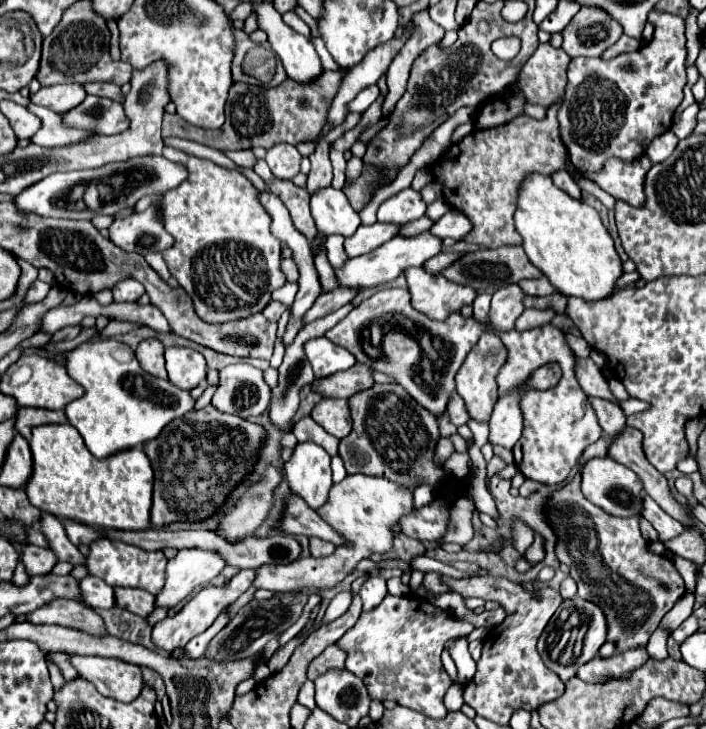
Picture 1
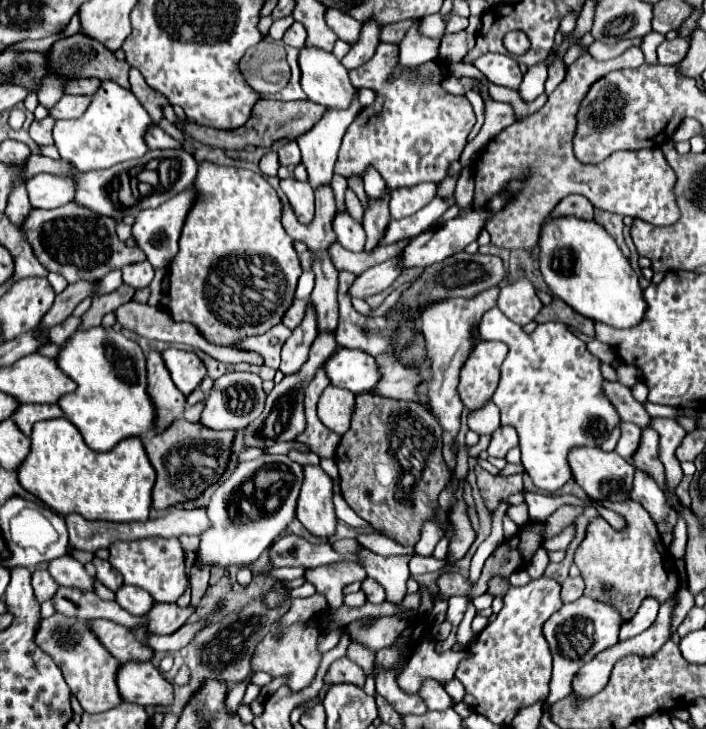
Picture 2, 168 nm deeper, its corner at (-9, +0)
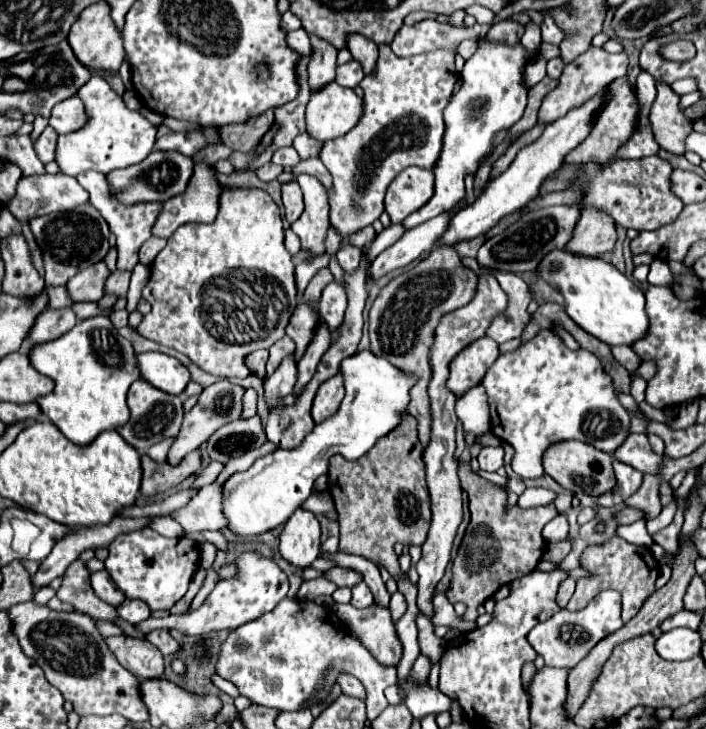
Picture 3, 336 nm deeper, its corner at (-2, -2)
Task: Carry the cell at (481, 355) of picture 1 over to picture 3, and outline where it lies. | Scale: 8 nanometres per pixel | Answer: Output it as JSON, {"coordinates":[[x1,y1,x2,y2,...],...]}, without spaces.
{"coordinates":[[481,337,479,341,473,341,469,347,453,357,447,389,453,391,457,397,465,395,473,385,481,381,481,377,487,373,489,365,493,365,497,357,499,347,491,337]]}

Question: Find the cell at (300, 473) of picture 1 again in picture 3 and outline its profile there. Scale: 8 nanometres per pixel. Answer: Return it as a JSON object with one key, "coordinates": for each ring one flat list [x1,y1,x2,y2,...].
{"coordinates":[[297,509,279,535,279,555,293,567,307,569,319,557,319,521,313,513]]}

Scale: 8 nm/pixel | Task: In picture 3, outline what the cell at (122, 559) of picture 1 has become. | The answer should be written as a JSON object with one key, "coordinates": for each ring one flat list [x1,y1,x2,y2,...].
{"coordinates":[[151,529,117,535,109,545,105,569,127,599,141,599,151,611,169,611,185,593,199,569,199,547,187,537,163,537]]}

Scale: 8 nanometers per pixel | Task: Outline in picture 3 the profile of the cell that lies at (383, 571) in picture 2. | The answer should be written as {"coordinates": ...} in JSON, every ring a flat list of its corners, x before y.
{"coordinates":[[335,604,333,611,381,665,399,665,403,645,397,637,397,629,389,609,383,609,379,605,356,609,351,604]]}

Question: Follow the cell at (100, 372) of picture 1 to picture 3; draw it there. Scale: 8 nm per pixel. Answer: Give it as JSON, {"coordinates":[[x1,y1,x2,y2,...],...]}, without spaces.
{"coordinates":[[109,317,79,321,59,339,33,345,29,361,55,383,49,395,37,399,41,413,75,445,89,445,101,431,127,423,129,409,125,397,129,385,139,379,139,369,131,343,117,333]]}

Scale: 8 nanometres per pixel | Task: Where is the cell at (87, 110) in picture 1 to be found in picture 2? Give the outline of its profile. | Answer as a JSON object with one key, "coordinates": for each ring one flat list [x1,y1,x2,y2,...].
{"coordinates":[[152,125,152,129,148,129,148,133,144,135,144,141,150,149,174,149,180,147,178,141,174,141,170,135,164,133,164,129,160,129,158,125]]}

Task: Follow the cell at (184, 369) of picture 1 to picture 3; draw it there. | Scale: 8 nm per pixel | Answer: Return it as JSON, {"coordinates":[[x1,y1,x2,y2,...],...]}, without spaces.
{"coordinates":[[163,353,137,355,137,367,141,379,169,395,181,395,189,383,189,371,175,357]]}

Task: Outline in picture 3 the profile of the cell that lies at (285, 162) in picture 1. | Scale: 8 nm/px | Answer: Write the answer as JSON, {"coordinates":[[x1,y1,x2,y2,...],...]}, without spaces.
{"coordinates":[[281,147,273,153,273,159,271,159,275,165,283,165,283,167,295,167,299,163,299,155,293,147]]}

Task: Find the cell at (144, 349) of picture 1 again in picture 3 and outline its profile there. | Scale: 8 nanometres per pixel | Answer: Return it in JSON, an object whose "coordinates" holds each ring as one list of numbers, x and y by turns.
{"coordinates":[[137,379,127,393,127,405,129,405,131,417,129,417,129,423,125,423,125,427,119,427,119,435,139,453,147,451,155,443,161,443,163,439,175,437,179,433,181,419,183,419,181,397,173,397,169,393,157,391,157,389,149,387,149,383,145,383,143,379]]}

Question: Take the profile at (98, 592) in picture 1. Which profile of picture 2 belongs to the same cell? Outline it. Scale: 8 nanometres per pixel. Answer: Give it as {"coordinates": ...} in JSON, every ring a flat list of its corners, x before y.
{"coordinates":[[122,585,116,591,116,603,132,615,146,615,152,607,152,597,150,597,150,593,144,593,144,589,136,589,132,585]]}

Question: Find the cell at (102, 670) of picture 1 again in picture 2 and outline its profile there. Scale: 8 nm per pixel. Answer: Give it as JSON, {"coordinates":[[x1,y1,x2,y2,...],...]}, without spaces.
{"coordinates":[[122,663,116,671,118,693,128,703,138,703,142,707,158,705,168,707,172,703,172,685,162,677,162,673,150,663]]}

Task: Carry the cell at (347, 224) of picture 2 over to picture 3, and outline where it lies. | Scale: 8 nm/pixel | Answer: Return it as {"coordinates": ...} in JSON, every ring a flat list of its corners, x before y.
{"coordinates":[[343,247,339,253,337,253,337,261,339,261,339,265,341,265,341,269,345,271,345,273,353,273,353,271,357,271,357,267,359,267,359,261,361,261,361,249,357,249,357,247]]}

